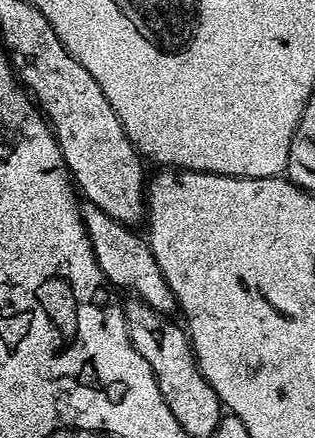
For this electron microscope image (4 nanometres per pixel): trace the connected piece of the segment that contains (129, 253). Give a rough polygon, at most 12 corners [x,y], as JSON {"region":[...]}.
{"region":[[80,209],[98,269],[161,313],[177,310],[143,234]]}

